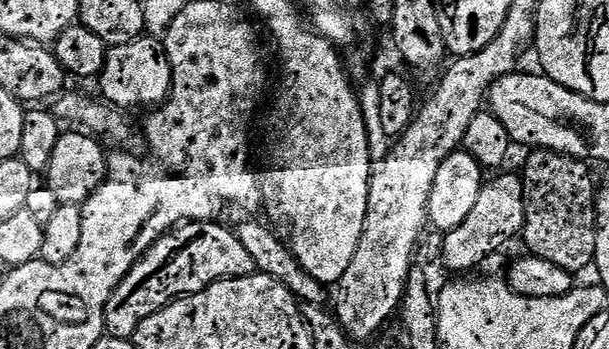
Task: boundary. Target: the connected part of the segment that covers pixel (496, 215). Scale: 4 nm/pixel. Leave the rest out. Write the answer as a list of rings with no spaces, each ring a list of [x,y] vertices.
[[[498,175],[494,180],[483,182],[480,189],[480,197],[476,197],[476,206],[472,213],[468,213],[467,220],[456,229],[445,232],[442,243],[442,259],[450,271],[474,271],[485,259],[490,259],[505,243],[517,240],[522,233],[522,227],[526,223],[526,185],[521,178],[514,175]]]

